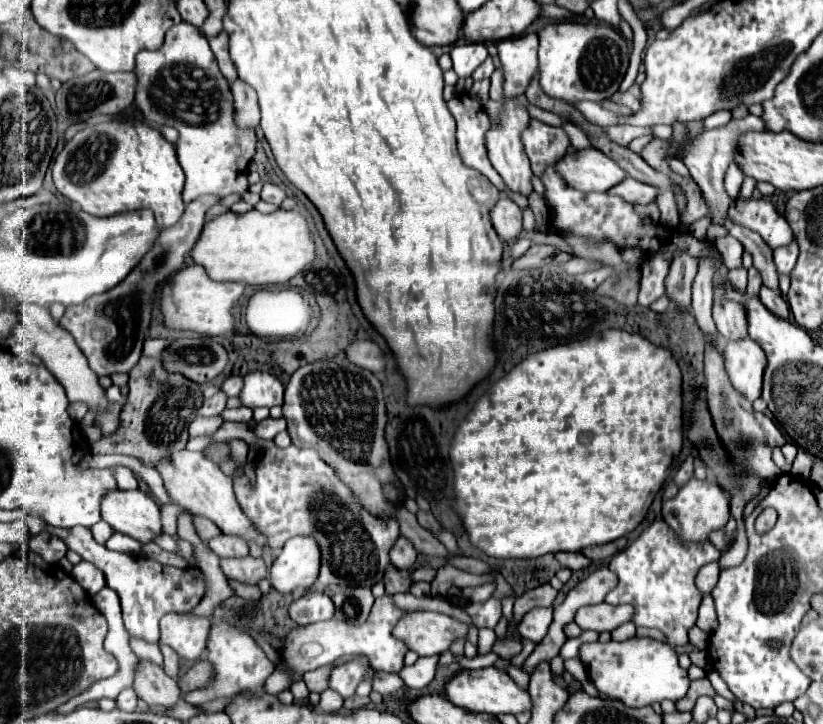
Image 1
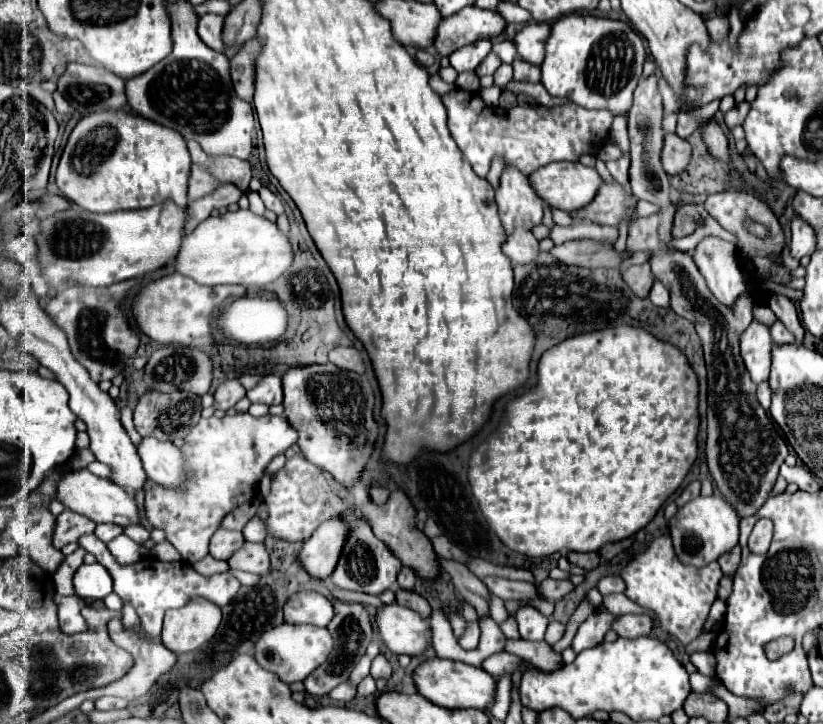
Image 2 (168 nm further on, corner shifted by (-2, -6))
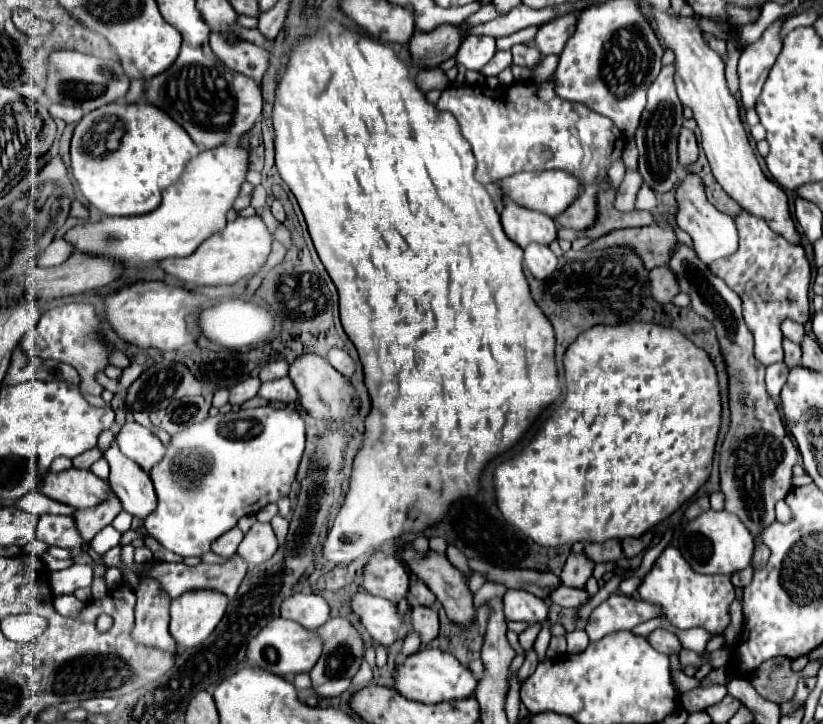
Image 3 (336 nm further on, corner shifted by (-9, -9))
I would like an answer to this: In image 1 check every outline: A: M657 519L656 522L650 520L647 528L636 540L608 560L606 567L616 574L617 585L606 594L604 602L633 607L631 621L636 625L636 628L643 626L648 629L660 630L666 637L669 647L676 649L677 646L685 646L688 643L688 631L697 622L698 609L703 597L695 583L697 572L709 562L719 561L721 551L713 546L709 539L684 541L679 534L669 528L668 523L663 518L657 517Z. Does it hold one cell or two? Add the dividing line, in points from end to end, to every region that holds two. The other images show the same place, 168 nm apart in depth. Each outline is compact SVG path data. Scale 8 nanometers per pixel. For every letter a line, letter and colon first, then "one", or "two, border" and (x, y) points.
A: one

